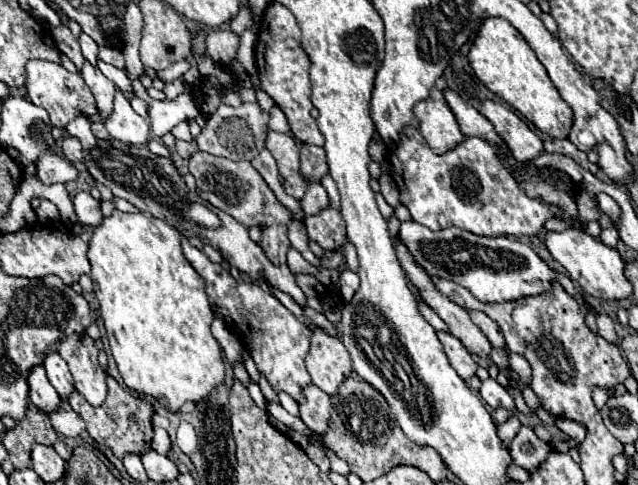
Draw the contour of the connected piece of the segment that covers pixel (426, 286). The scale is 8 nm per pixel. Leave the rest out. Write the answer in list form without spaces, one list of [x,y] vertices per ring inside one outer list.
[[[392,217],[392,219],[388,219],[388,229],[390,229],[390,233],[392,233],[392,241],[394,241],[394,247],[396,247],[396,253],[398,253],[398,259],[400,259],[400,265],[402,265],[402,269],[404,269],[404,273],[406,273],[406,277],[420,289],[420,293],[422,293],[422,297],[424,297],[424,301],[426,301],[426,305],[430,305],[438,315],[440,315],[440,319],[444,319],[444,323],[450,327],[450,333],[454,335],[454,337],[458,337],[460,341],[462,341],[462,345],[470,351],[470,353],[476,353],[478,357],[488,357],[490,355],[490,351],[492,351],[492,345],[490,345],[490,341],[488,341],[488,337],[472,323],[472,319],[470,319],[470,315],[468,315],[468,311],[466,309],[462,309],[460,305],[456,305],[456,303],[452,303],[448,297],[444,297],[442,293],[438,293],[438,289],[434,287],[434,283],[432,283],[432,279],[430,279],[430,275],[424,271],[424,269],[418,269],[418,265],[414,265],[414,259],[410,257],[410,251],[406,249],[406,245],[402,245],[402,241],[398,239],[398,229],[400,229],[400,221],[396,219],[396,217]]]

